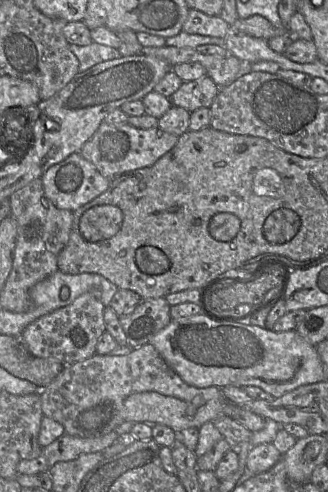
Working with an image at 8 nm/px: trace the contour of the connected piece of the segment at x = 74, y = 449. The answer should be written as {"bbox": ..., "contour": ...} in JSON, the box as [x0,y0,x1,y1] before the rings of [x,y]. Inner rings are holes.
{"bbox":[42,432,118,467],"contour":[[[111,432],[99,438],[81,438],[64,433],[48,446],[42,449],[42,455],[48,462],[48,467],[57,462],[71,461],[82,454],[103,451],[116,442],[118,433]]]}

